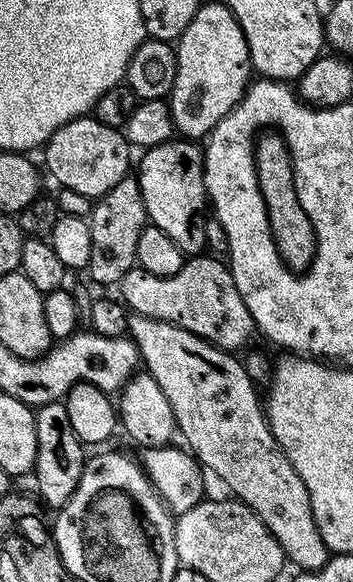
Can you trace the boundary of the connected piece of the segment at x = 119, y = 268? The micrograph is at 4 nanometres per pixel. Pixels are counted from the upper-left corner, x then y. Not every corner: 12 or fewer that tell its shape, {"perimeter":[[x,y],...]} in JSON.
{"perimeter":[[126,177],[92,204],[97,283],[120,284],[147,225],[143,193]]}

